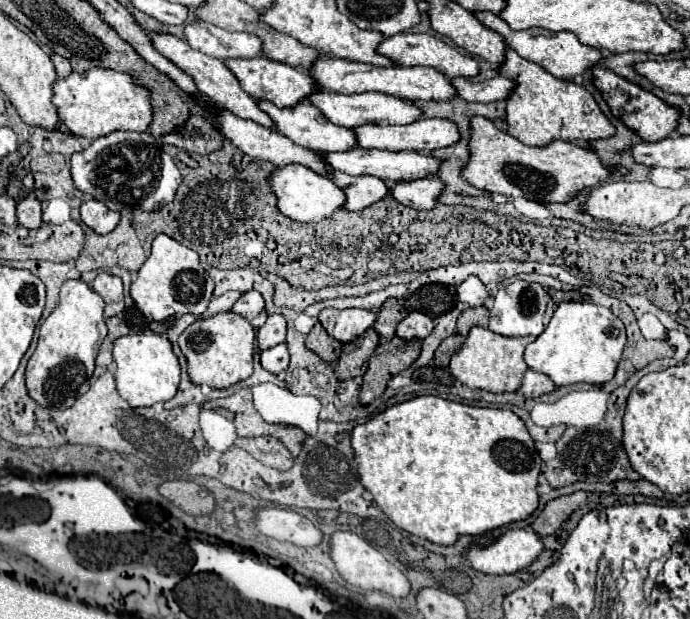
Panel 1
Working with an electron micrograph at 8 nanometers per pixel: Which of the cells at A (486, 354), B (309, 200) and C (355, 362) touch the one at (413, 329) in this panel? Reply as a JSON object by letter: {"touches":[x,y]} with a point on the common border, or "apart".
{"A":"apart","B":"apart","C":"apart"}

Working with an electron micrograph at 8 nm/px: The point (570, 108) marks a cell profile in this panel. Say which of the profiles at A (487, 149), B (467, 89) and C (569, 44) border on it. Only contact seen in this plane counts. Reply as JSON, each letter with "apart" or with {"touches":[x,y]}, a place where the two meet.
{"A":{"touches":[542,145]},"B":{"touches":[506,78]},"C":{"touches":[537,64]}}

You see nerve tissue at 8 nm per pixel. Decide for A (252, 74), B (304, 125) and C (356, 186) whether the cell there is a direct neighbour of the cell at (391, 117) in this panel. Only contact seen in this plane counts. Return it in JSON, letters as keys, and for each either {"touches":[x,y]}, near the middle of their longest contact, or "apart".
{"A":{"touches":[312,92]},"B":{"touches":[325,116]},"C":"apart"}

